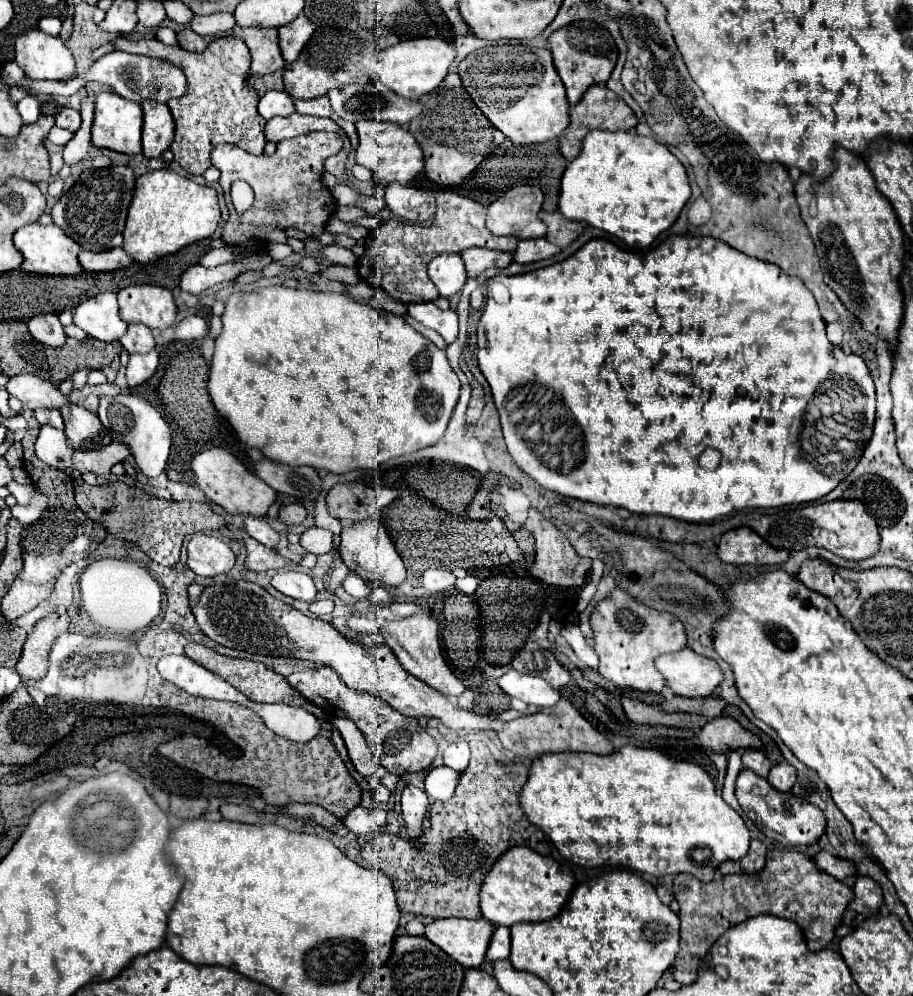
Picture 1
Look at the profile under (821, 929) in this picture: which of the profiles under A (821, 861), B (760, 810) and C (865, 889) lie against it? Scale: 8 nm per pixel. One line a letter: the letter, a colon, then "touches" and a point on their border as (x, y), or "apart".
A: touches (824, 871)
B: touches (789, 846)
C: touches (852, 897)

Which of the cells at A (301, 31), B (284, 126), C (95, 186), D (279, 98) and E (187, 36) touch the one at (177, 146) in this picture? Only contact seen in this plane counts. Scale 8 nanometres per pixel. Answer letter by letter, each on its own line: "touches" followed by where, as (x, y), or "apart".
A: apart
B: touches (264, 131)
C: apart
D: touches (259, 112)
E: touches (193, 52)

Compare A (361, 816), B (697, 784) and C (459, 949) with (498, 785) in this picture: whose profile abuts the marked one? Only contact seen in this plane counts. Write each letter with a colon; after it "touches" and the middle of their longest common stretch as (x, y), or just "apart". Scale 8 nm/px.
A: touches (376, 833)
B: touches (527, 816)
C: touches (457, 917)

